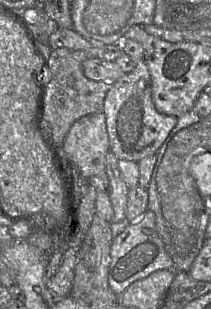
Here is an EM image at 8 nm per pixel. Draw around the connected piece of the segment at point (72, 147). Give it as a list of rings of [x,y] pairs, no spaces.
[[[104,112],[75,121],[64,139],[62,150],[86,179],[104,172],[110,151]]]

